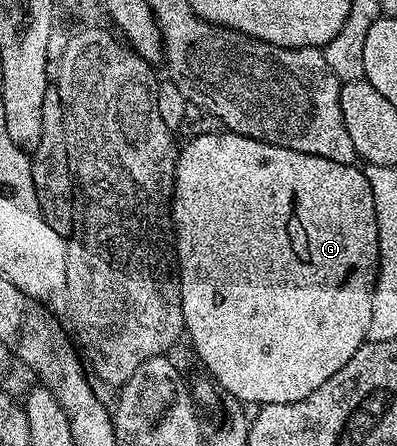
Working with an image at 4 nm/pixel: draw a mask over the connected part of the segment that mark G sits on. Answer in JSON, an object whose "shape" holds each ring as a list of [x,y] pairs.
{"shape":[[[221,129],[214,133],[205,135],[193,135],[187,140],[189,143],[179,148],[176,156],[176,187],[172,190],[172,225],[174,228],[174,242],[176,245],[176,258],[178,260],[178,270],[180,273],[180,292],[182,293],[182,317],[184,318],[184,329],[187,338],[192,338],[192,347],[196,350],[198,358],[204,362],[204,367],[213,375],[215,386],[221,392],[223,390],[228,395],[233,395],[236,399],[241,399],[244,403],[256,403],[263,405],[266,403],[289,403],[290,401],[302,401],[318,389],[318,385],[323,385],[325,381],[330,381],[354,353],[367,340],[367,329],[370,324],[370,317],[374,309],[374,291],[376,275],[379,273],[379,241],[378,241],[378,219],[375,217],[374,196],[371,193],[370,182],[364,176],[363,170],[359,166],[350,163],[339,163],[330,161],[326,157],[318,157],[314,153],[298,153],[298,149],[282,149],[278,145],[270,145],[262,139],[251,139],[245,135],[239,135],[227,129]]]}

